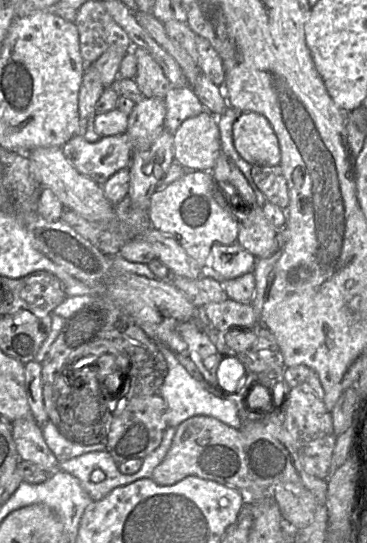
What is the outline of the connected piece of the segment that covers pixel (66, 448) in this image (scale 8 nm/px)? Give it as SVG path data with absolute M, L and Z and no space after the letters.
M50 420L42 426L42 430L46 444L59 463L85 453L106 450L107 438L99 444L81 445L66 439Z

